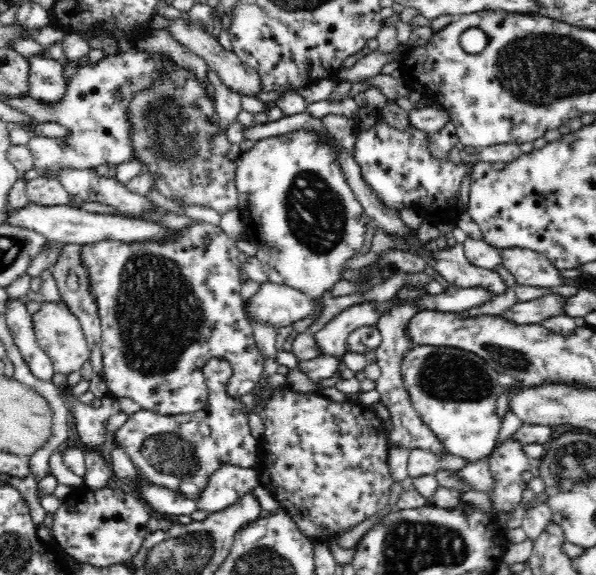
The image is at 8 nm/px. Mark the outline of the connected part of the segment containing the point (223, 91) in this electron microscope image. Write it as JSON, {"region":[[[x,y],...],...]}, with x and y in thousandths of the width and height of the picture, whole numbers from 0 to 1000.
{"region":[[[347,111],[347,139],[357,148],[357,165],[361,191],[367,198],[372,221],[384,221],[406,190],[404,167],[394,158],[388,158],[352,113]]]}

